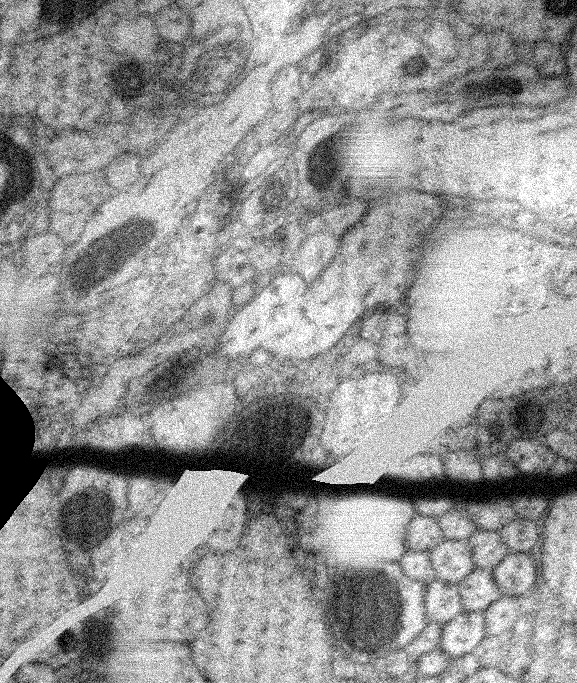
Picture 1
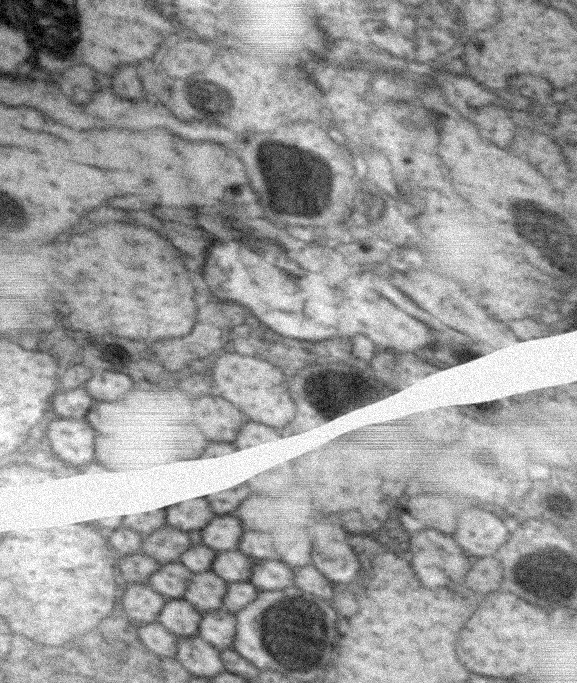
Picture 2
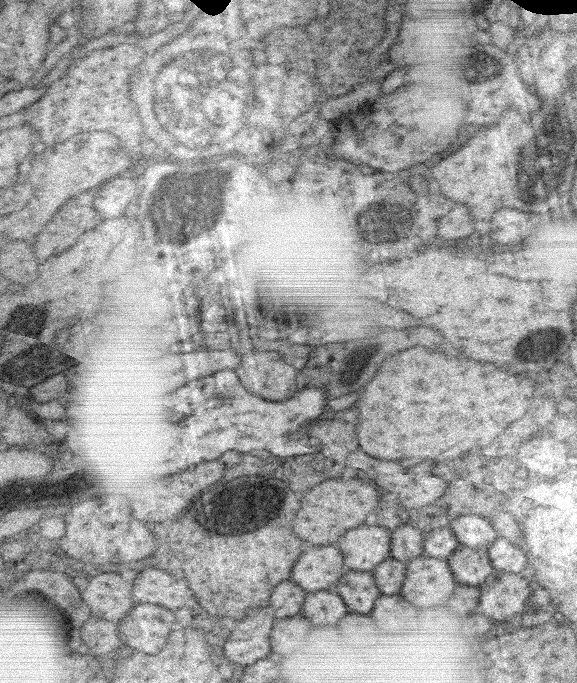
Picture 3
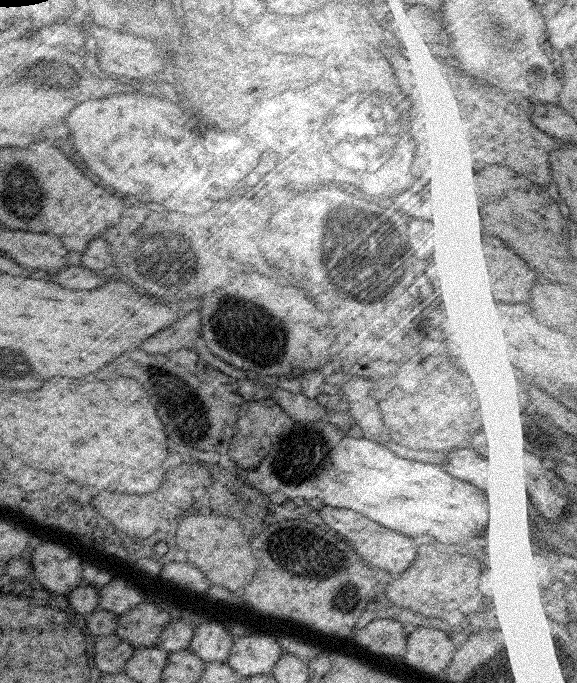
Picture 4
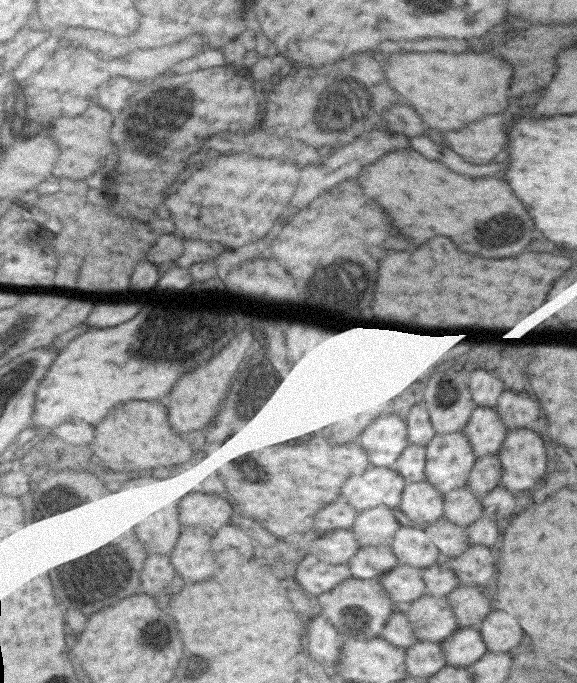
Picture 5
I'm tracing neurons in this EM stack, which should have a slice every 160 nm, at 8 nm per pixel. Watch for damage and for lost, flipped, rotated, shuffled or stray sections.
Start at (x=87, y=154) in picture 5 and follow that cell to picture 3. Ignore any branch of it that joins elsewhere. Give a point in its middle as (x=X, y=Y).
(x=76, y=217)

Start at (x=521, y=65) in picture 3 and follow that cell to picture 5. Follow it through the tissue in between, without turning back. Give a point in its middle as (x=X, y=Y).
(x=442, y=90)

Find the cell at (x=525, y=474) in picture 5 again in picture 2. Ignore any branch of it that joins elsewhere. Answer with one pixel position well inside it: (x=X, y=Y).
(x=72, y=439)

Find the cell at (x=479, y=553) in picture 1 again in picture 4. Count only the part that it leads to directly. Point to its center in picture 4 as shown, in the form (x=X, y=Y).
(x=145, y=665)

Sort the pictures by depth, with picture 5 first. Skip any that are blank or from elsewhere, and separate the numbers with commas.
5, 4, 3, 2, 1

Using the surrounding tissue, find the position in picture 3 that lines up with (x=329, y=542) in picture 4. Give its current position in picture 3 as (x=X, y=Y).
(x=222, y=495)

